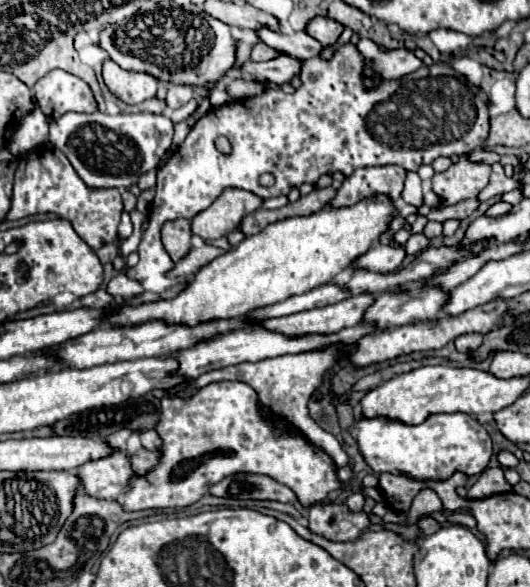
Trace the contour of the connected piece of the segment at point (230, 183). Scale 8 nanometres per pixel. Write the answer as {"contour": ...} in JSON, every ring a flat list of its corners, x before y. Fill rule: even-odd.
{"contour":[[344,44,340,46,330,60,322,58,320,54,314,56,314,58,300,58,300,82,302,86,298,86,292,94,286,94,286,92,276,92,276,90,266,90,258,96,248,96,248,98,240,98,240,100,234,100,232,104,224,104,224,106,218,106,218,108,212,108,210,114,202,116,194,126,192,130,188,132,186,140,178,146,178,150,172,154,172,158,168,160,168,164,164,168,158,170,158,180,156,180,156,196,148,208,148,226,142,234,142,242,138,246,138,254,140,254,140,262,134,266,134,268,126,268,126,276,142,282,146,276,158,272,158,274,166,274,174,268,174,262,172,258,168,256,168,252,164,250,162,246,162,240,160,240,160,228,164,222,168,220,176,220,176,218,194,218,196,214,200,214,202,210,206,210,218,196,224,188,242,188,242,190,248,190,248,192,254,192,256,196,262,196,264,200,266,198,272,198,272,196,280,196,280,194,290,194,292,188,300,188,300,184,308,182,308,184,314,184,322,174,332,174,332,172,342,172,346,178,356,170,356,168,364,168,364,166,384,166,384,164,398,164,406,170,412,170,416,172,420,164,432,164,438,156,452,156,452,154,464,154,464,152,472,152,476,148,480,148,486,140,486,134,488,134,488,108,486,108,486,102,482,100,478,88,474,84,470,84,462,74,458,74,456,70,452,70,448,64,434,64,434,66,422,66,418,68,416,72,412,74,406,74,398,80,382,80,378,76,366,76,364,74,364,68,366,68,366,60,364,56,358,52,358,48,354,44],[218,136,226,136,232,144,232,154,230,156,224,156,216,150,214,142],[270,172,274,176,274,184,270,188,264,188,260,186,260,176]]}

